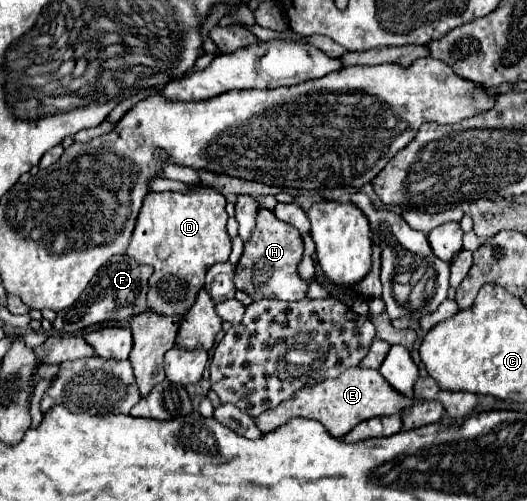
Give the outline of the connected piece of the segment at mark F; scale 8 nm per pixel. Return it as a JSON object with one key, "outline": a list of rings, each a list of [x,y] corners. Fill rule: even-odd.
{"outline":[[[114,255],[90,281],[90,287],[82,293],[82,297],[68,309],[56,315],[52,323],[56,331],[66,331],[68,335],[82,331],[90,325],[98,325],[104,321],[128,321],[134,315],[146,311],[146,293],[148,293],[148,279],[152,275],[152,267],[138,265],[128,255]]]}

